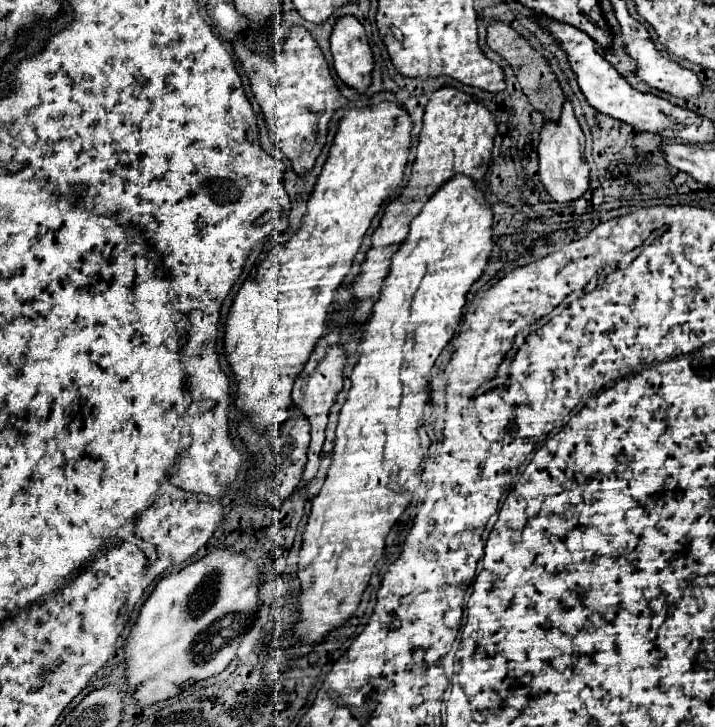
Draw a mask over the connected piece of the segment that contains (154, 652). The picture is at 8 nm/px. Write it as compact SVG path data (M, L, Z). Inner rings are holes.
M218 548L198 562L186 566L180 572L164 576L154 592L144 602L138 620L134 622L128 642L124 644L124 664L126 664L126 686L140 708L152 706L156 702L178 696L182 690L190 688L194 682L220 674L236 656L244 634L252 628L258 608L258 568L252 560L238 552Z

